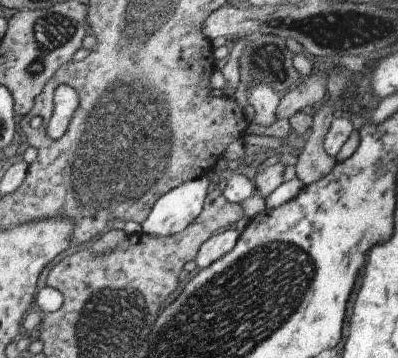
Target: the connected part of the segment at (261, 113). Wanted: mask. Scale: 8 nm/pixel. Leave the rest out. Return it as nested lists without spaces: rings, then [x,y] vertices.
[[[260,84],[248,87],[246,97],[249,104],[248,109],[253,112],[250,118],[251,123],[267,127],[275,123],[275,111],[280,101],[279,94],[271,90],[267,85]]]

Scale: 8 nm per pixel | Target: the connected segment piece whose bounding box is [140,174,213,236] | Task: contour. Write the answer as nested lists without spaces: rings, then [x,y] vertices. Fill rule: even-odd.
[[[203,174],[168,190],[152,204],[147,218],[140,224],[141,232],[153,236],[173,236],[181,232],[201,212],[204,199],[212,188],[206,174]]]

